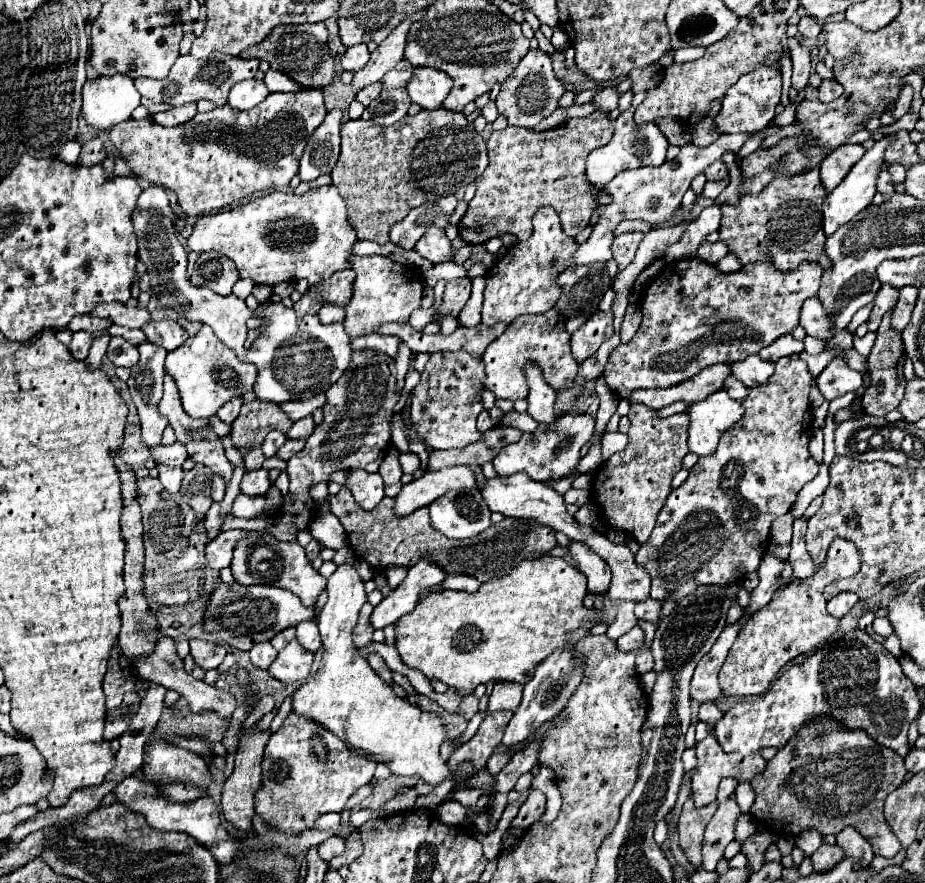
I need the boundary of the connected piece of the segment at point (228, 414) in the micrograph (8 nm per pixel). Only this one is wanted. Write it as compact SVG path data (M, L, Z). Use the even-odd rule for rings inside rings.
M236 396L232 400L228 400L220 410L218 410L218 418L226 424L232 424L240 412L240 406L242 406L242 396Z

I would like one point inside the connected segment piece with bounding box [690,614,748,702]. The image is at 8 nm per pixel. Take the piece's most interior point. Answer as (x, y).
(705, 688)

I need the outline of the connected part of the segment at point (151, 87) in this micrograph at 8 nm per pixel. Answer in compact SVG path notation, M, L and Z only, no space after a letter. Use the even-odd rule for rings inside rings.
M214 52L210 58L204 58L204 60L196 60L192 54L186 54L186 56L178 56L170 74L164 80L136 78L134 82L136 82L136 90L144 98L150 98L152 102L166 102L172 106L182 106L186 102L198 102L198 100L206 98L206 100L214 102L214 106L222 106L228 98L228 90L236 82L254 78L254 74L258 72L258 64L260 64L260 60L256 60L256 58L244 60L244 58L228 56L228 54L220 54L220 52Z

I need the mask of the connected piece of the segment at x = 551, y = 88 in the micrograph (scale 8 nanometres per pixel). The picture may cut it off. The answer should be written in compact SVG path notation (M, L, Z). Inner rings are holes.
M536 48L536 50L530 50L520 60L516 72L512 72L512 76L506 82L502 82L500 94L496 98L496 106L500 114L506 116L508 124L530 128L530 126L536 126L542 118L546 118L558 108L558 98L562 94L564 94L564 86L552 72L550 56L542 52L540 48Z

